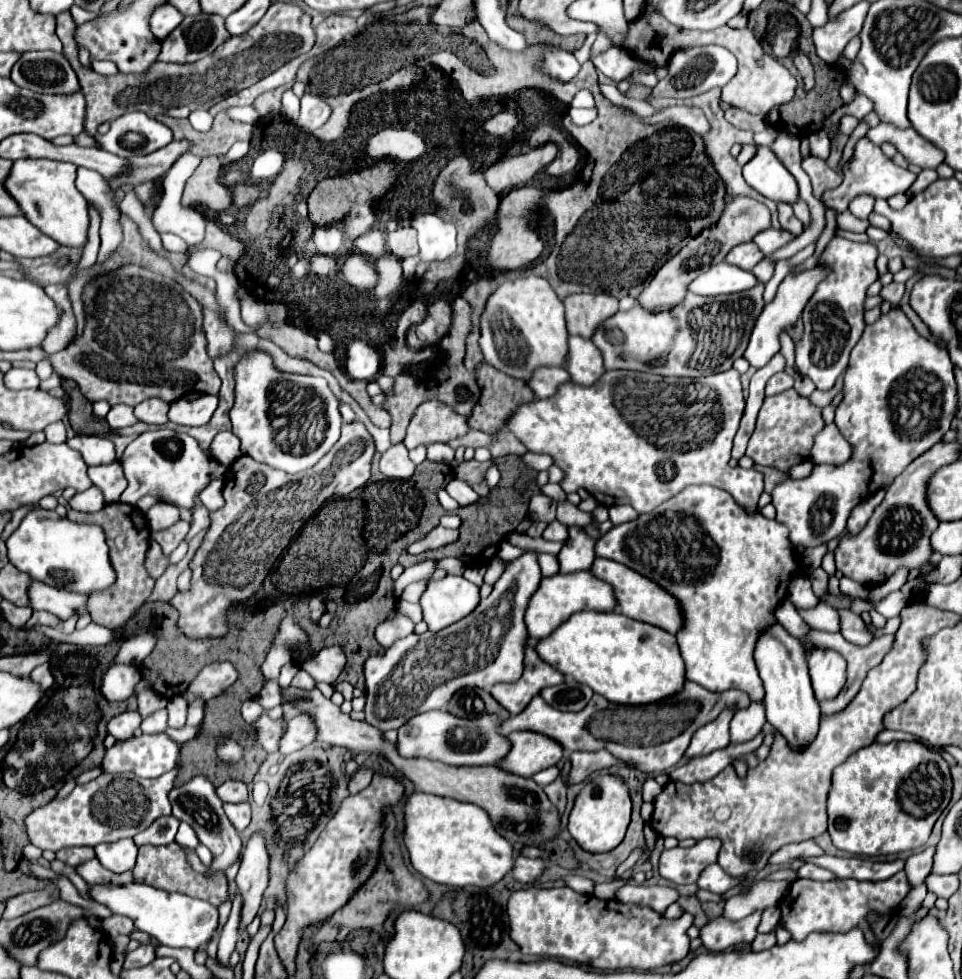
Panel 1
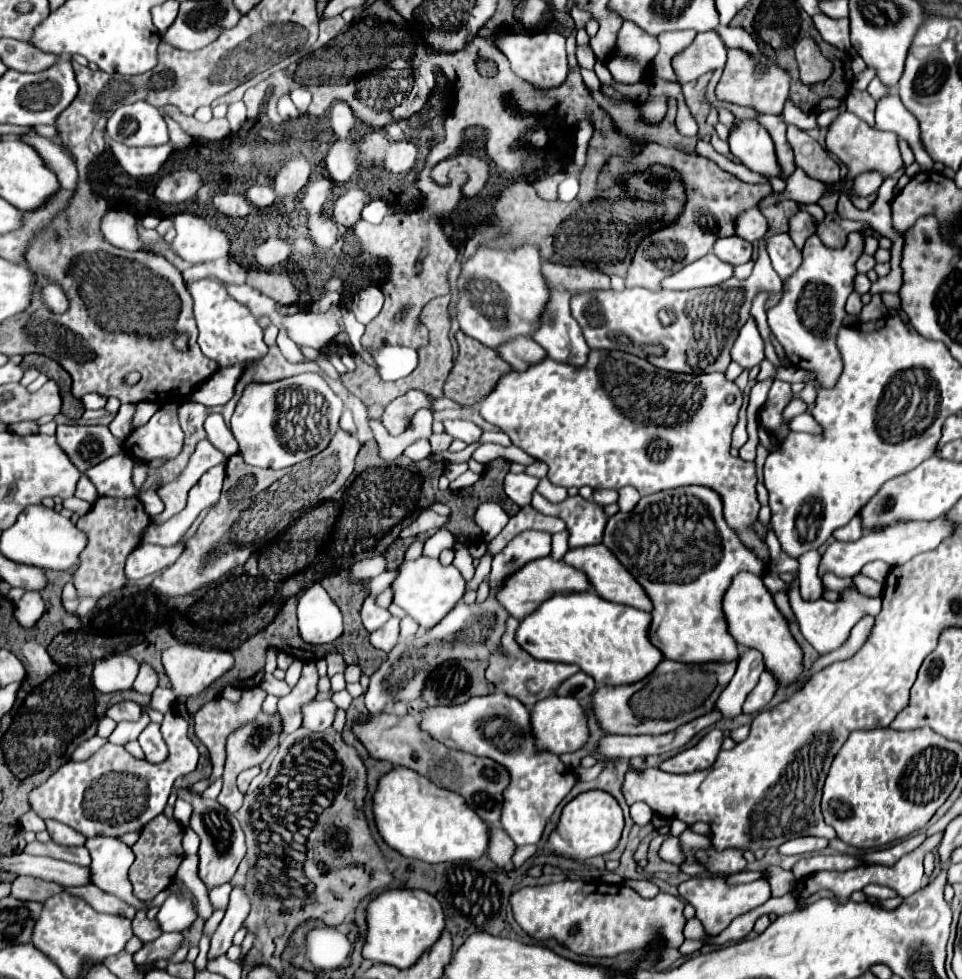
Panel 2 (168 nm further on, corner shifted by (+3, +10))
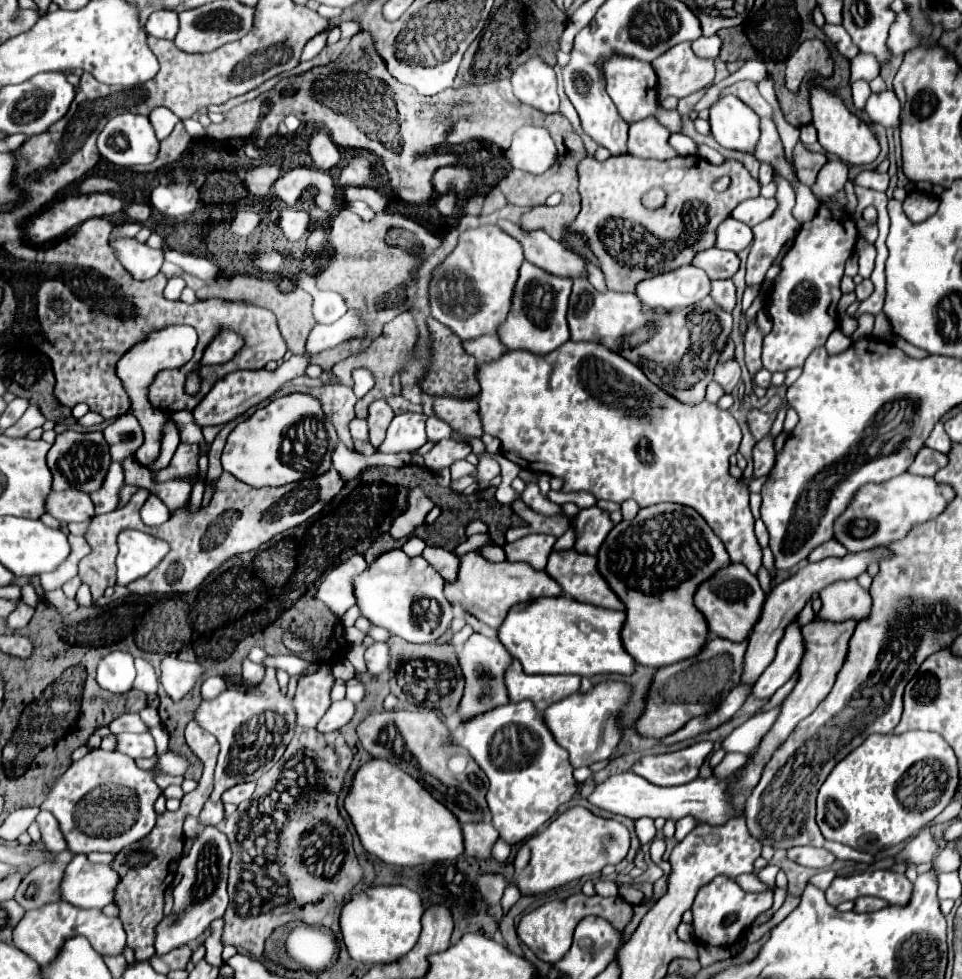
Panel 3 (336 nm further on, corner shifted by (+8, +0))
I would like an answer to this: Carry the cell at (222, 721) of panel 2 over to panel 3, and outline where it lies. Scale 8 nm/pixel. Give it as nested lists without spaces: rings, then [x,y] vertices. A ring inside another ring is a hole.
[[[193,721],[187,725],[185,739],[187,739],[187,745],[191,747],[191,751],[203,763],[203,775],[199,779],[197,789],[183,795],[181,807],[177,811],[165,811],[165,813],[157,815],[157,823],[155,823],[153,831],[147,837],[139,839],[137,843],[115,853],[115,859],[111,863],[111,867],[119,873],[119,885],[115,889],[113,903],[119,907],[119,919],[127,933],[127,945],[135,951],[137,961],[151,959],[155,955],[153,929],[155,929],[157,921],[161,921],[161,917],[163,917],[163,895],[165,895],[165,889],[173,881],[173,873],[175,873],[173,869],[183,855],[183,843],[185,843],[183,821],[187,815],[197,817],[201,811],[201,805],[209,799],[209,793],[213,791],[213,769],[215,769],[217,753],[219,753],[217,739],[211,733],[203,731],[199,725],[193,725]]]

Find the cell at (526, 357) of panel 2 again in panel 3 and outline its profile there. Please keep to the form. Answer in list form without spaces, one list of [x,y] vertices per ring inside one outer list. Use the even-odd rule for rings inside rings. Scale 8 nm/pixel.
[[[493,333],[487,335],[479,335],[471,341],[463,341],[463,349],[473,355],[477,359],[477,363],[481,361],[495,361],[497,357],[501,357],[501,353],[507,351],[505,345],[501,345],[499,337]]]

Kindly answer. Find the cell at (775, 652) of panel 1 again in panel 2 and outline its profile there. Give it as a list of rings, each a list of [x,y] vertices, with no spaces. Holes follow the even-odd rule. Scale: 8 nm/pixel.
[[[752,573],[736,575],[724,597],[724,611],[730,635],[746,649],[756,649],[764,657],[764,669],[776,679],[778,687],[794,685],[804,671],[804,653],[790,633],[788,621],[774,605],[772,595],[764,587],[762,579]]]

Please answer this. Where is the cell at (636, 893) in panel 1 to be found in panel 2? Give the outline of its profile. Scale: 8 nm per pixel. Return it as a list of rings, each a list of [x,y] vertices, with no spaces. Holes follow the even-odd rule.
[[[708,877],[708,879],[688,879],[680,883],[680,897],[688,901],[696,909],[696,917],[702,921],[704,929],[708,935],[718,935],[722,933],[736,917],[760,907],[770,899],[770,885],[764,879],[746,883],[746,885],[726,885],[724,879],[720,877]]]

